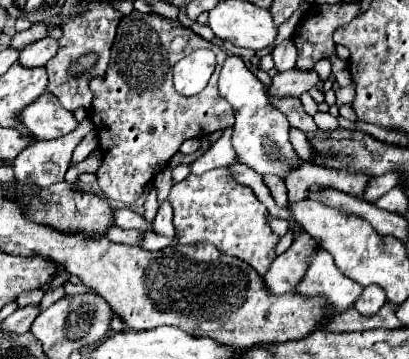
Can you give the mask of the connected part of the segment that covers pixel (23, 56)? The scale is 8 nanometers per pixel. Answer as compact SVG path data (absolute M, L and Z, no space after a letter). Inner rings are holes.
M45 37L43 41L27 45L27 49L19 53L19 63L23 63L25 67L43 67L51 57L57 55L57 49L59 43L53 37Z

